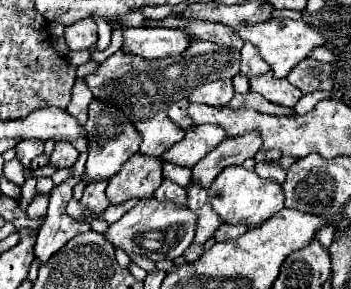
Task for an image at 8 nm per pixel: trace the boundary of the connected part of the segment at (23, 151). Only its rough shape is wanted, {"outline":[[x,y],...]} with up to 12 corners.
{"outline":[[38,138],[22,140],[16,146],[16,158],[22,162],[26,178],[30,164],[44,152]]}

